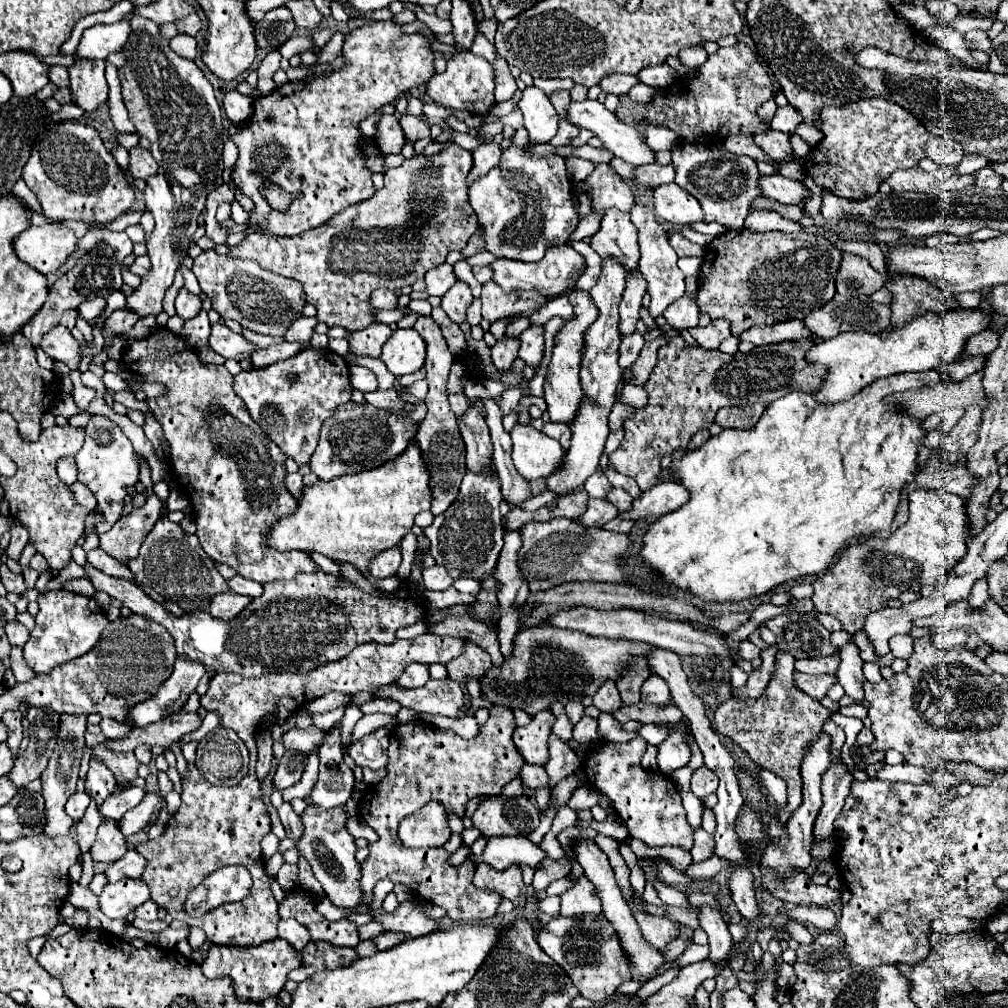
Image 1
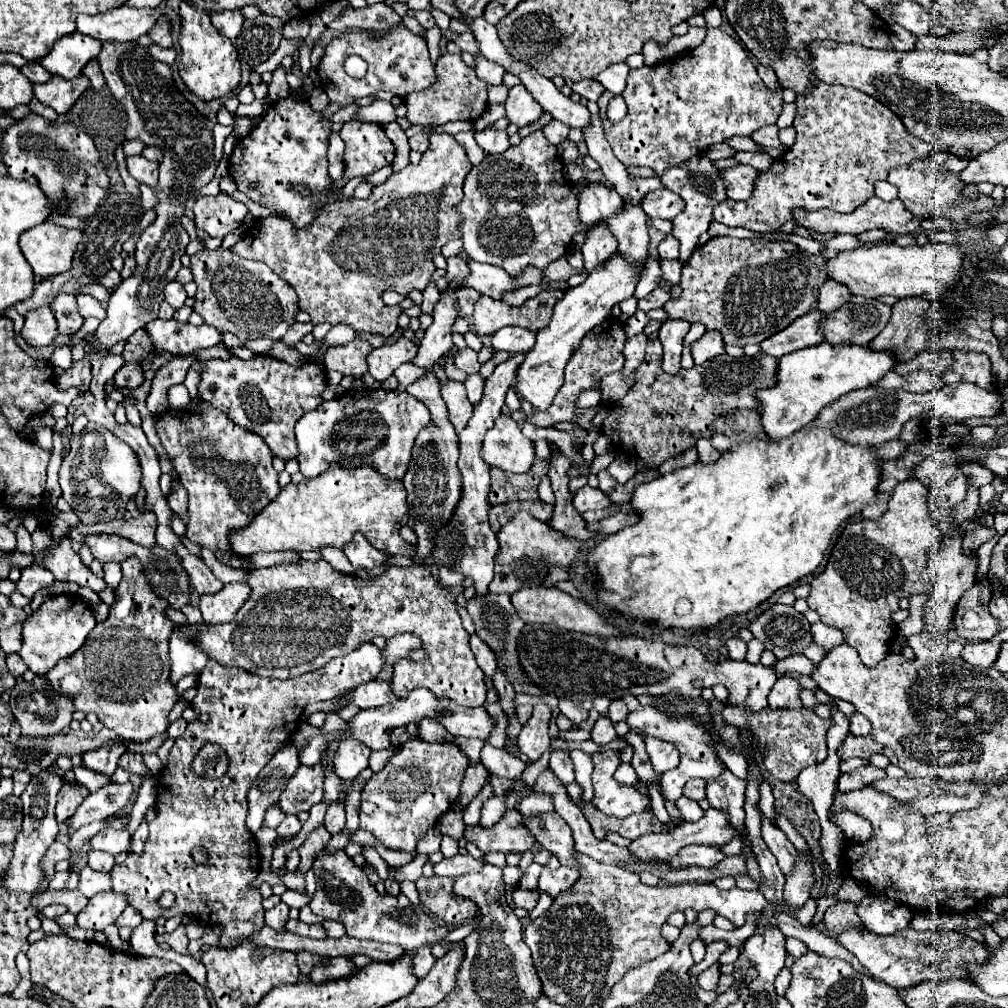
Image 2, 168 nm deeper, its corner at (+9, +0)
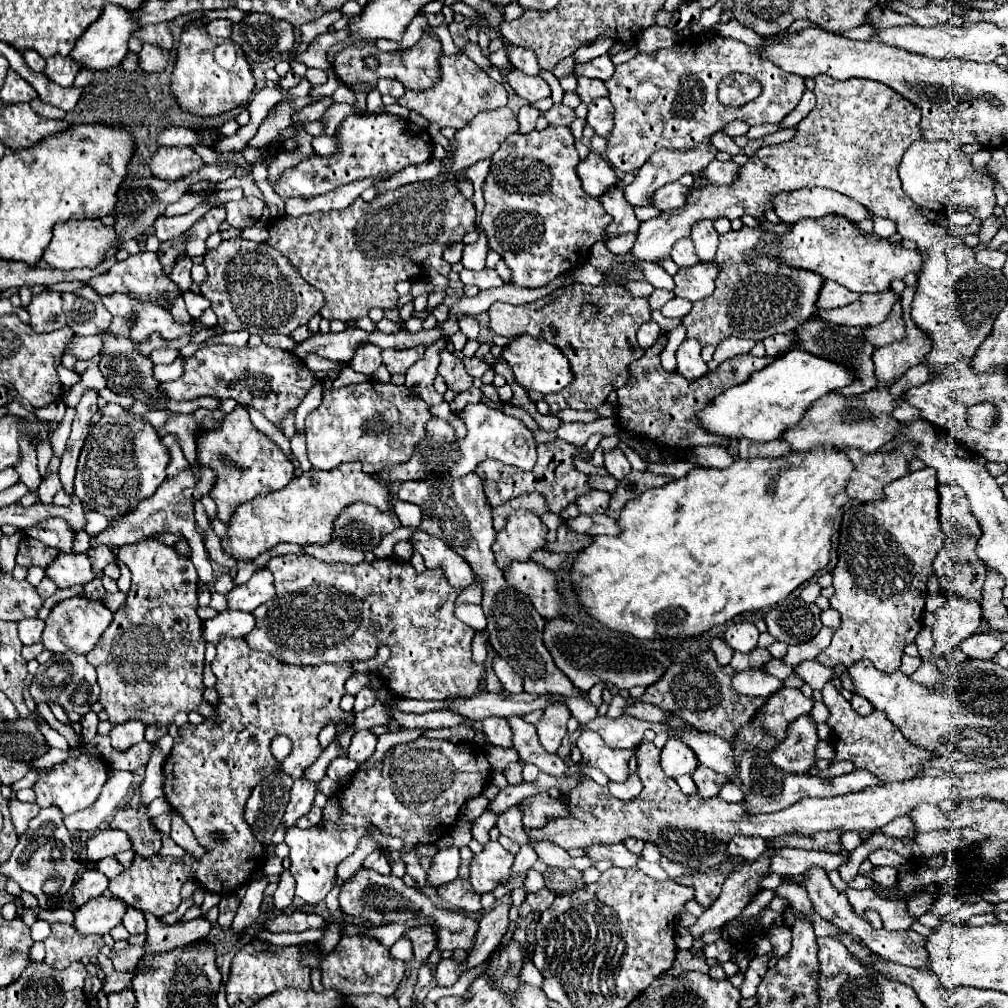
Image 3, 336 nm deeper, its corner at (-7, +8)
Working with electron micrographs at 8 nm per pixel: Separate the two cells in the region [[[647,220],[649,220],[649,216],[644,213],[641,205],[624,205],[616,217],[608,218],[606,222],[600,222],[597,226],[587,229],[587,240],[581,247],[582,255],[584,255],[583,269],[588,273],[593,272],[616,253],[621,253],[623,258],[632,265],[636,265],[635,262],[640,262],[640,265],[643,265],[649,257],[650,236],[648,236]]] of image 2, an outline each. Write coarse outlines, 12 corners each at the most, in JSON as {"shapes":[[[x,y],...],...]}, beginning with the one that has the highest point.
{"shapes":[[[624,205],[606,221],[617,253],[632,265],[649,257],[650,236],[641,205]],[[606,222],[587,229],[584,270],[597,270],[617,253]]]}

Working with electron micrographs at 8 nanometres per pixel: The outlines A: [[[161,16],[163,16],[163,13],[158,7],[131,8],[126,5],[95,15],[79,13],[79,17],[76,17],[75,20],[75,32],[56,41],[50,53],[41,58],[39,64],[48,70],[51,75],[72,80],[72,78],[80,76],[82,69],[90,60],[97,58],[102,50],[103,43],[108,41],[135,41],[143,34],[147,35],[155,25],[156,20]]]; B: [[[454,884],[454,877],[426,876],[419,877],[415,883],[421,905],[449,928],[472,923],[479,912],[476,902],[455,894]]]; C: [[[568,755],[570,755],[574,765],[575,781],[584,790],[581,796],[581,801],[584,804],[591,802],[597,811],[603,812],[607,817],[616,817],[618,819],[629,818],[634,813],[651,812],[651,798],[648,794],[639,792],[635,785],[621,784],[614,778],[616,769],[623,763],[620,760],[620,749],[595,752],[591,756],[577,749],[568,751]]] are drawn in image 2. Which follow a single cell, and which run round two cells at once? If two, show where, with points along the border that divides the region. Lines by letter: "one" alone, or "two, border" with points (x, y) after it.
A: two, border (75, 31), (77, 30), (86, 36), (95, 37), (102, 43)
B: one
C: two, border (592, 755), (591, 762), (593, 768), (590, 775), (590, 783), (593, 795), (591, 801)

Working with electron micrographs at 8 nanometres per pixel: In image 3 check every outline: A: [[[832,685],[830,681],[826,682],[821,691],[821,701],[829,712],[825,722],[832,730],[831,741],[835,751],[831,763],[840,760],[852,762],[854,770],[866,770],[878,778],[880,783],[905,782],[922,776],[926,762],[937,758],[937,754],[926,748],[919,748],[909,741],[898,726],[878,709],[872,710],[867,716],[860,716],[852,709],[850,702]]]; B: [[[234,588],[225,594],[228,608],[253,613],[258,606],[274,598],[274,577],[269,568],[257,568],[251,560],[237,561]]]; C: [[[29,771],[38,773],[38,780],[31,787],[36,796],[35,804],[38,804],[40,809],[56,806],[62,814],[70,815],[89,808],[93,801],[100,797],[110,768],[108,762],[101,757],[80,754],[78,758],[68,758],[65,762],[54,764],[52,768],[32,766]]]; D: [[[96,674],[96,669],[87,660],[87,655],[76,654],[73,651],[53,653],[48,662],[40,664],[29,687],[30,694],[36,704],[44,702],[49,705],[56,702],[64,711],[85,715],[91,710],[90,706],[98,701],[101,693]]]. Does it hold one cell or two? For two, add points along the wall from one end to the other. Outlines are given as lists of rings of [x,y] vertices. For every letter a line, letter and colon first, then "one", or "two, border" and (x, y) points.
A: one
B: two, border (259, 569), (246, 581), (235, 585)
C: one
D: one

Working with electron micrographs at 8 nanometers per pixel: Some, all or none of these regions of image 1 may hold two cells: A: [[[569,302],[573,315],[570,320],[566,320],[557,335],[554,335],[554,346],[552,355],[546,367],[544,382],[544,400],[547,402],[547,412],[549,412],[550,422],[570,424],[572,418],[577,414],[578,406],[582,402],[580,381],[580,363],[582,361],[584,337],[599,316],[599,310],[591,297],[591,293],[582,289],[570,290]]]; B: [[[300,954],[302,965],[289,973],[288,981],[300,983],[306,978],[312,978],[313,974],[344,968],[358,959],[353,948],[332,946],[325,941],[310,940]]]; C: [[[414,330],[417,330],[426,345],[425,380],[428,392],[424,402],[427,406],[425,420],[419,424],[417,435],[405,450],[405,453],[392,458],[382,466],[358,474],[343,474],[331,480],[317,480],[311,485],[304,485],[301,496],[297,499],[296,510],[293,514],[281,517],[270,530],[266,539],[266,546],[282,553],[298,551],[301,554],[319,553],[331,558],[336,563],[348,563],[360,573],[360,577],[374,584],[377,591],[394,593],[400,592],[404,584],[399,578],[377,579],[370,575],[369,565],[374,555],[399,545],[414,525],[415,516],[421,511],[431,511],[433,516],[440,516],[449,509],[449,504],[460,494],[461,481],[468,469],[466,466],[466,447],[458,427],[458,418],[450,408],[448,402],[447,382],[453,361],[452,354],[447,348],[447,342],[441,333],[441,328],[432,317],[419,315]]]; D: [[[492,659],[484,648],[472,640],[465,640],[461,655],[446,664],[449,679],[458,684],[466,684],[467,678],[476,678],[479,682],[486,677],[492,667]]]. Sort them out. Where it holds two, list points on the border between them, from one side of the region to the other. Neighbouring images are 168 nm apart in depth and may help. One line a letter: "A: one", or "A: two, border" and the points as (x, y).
A: one
B: one
C: two, border (414, 440), (421, 461), (428, 474), (430, 509)
D: one

